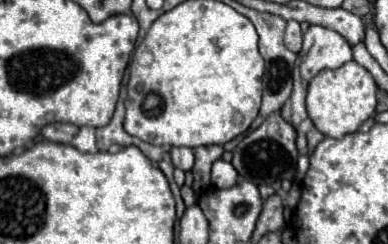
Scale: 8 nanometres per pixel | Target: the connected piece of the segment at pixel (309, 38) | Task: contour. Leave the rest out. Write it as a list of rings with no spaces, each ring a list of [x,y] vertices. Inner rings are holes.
[[[311,24],[303,36],[303,48],[299,52],[299,58],[295,62],[295,70],[293,70],[293,94],[291,94],[291,110],[293,110],[293,116],[291,116],[291,122],[297,126],[301,120],[307,118],[307,112],[305,112],[305,92],[307,92],[307,84],[309,80],[325,70],[325,68],[339,68],[341,64],[349,62],[353,58],[353,50],[351,46],[343,40],[343,36],[339,36],[337,32],[333,30],[327,30],[319,24]]]

